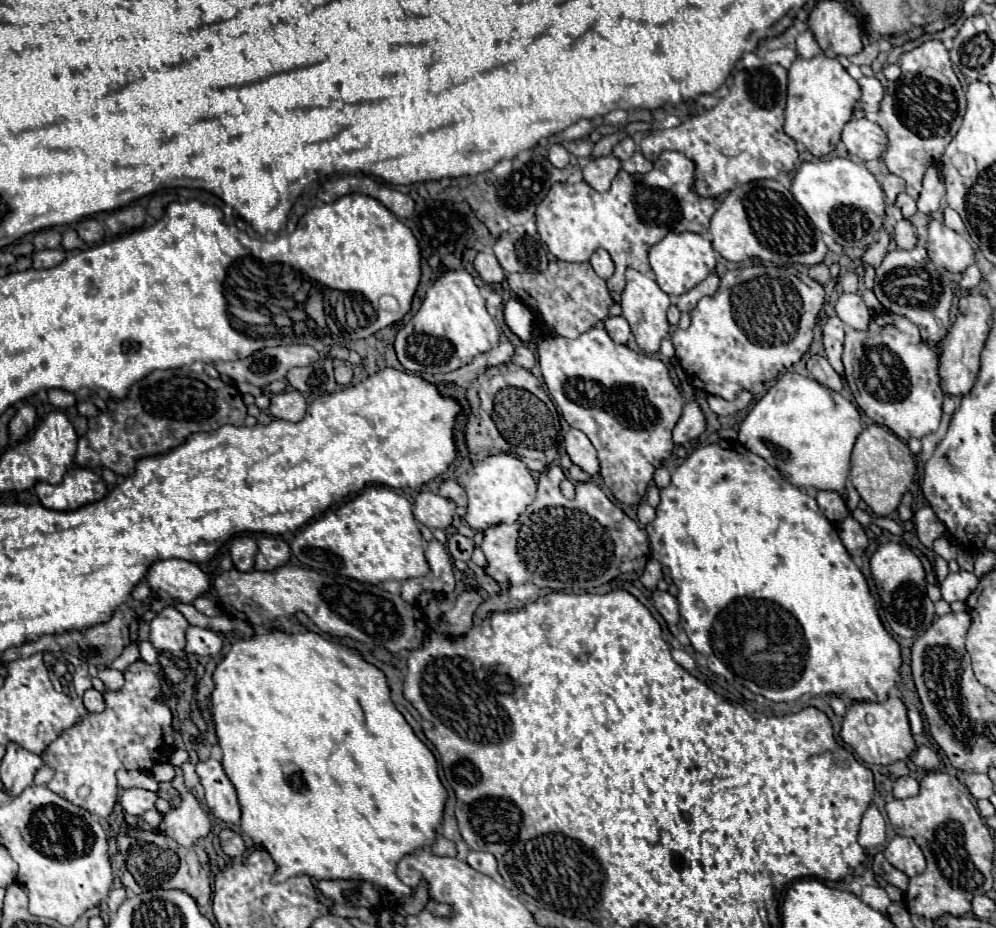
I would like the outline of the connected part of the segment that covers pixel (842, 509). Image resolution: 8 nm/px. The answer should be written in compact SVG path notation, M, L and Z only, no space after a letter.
M818 491L816 501L818 501L818 507L824 513L824 517L832 523L840 523L848 515L844 499L834 491Z

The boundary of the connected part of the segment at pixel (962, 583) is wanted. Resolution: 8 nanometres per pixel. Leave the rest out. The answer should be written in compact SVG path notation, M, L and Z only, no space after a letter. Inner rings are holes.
M959 570L948 573L948 577L940 583L942 598L948 603L954 601L966 601L968 595L972 593L974 585L978 585L978 577L974 573ZM948 585L948 587L946 587ZM946 591L950 595L946 595Z

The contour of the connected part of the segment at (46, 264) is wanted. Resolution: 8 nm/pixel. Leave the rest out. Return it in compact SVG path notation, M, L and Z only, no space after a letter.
M62 247L58 249L44 249L44 251L36 251L32 255L34 261L34 269L50 269L56 267L58 263L62 263L66 259L66 251Z

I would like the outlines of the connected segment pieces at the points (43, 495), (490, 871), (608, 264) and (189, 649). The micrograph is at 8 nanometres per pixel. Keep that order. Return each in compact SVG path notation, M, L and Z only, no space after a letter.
M74 467L60 485L38 483L34 491L46 509L74 511L90 501L100 501L106 495L106 483L94 471Z
M470 851L468 857L466 857L468 865L488 877L496 877L498 875L498 869L496 869L496 857L492 853L486 853L486 851Z
M598 249L592 253L590 257L590 265L594 267L596 275L602 277L602 279L610 279L612 273L614 273L614 263L610 259L610 255L604 251L604 249Z
M188 627L186 631L186 653L196 653L196 655L218 655L222 649L222 639L202 627Z

